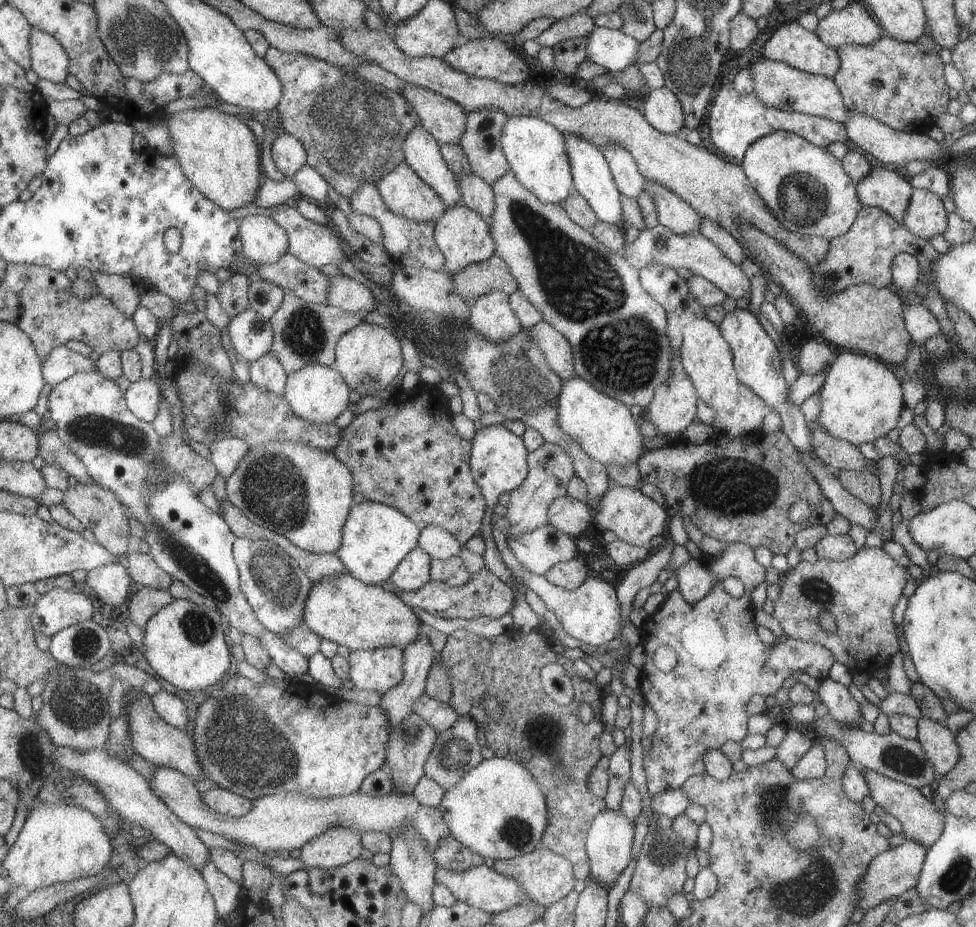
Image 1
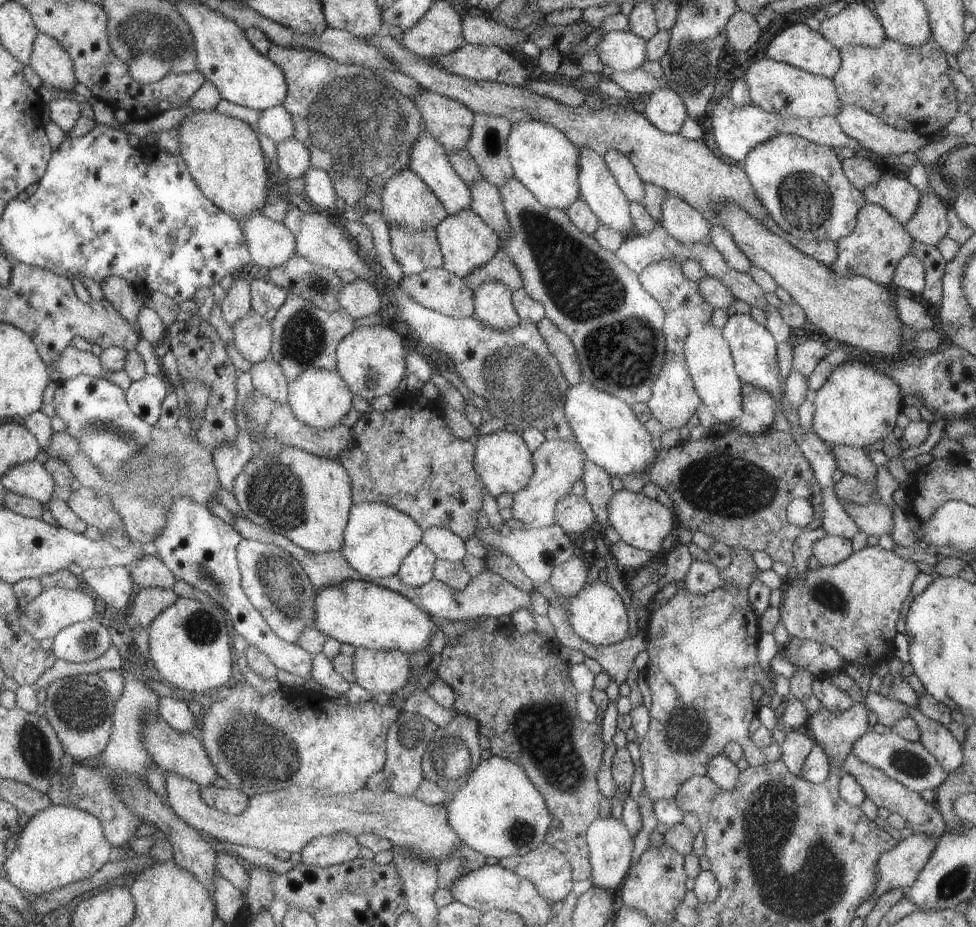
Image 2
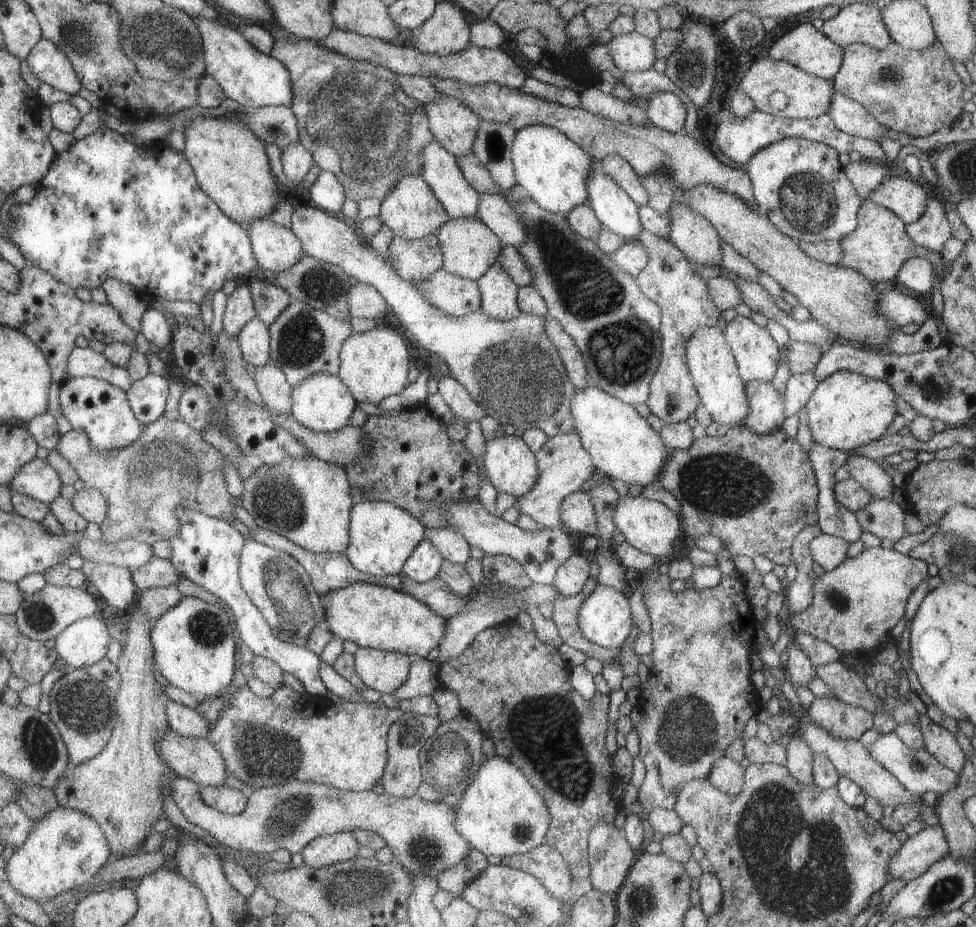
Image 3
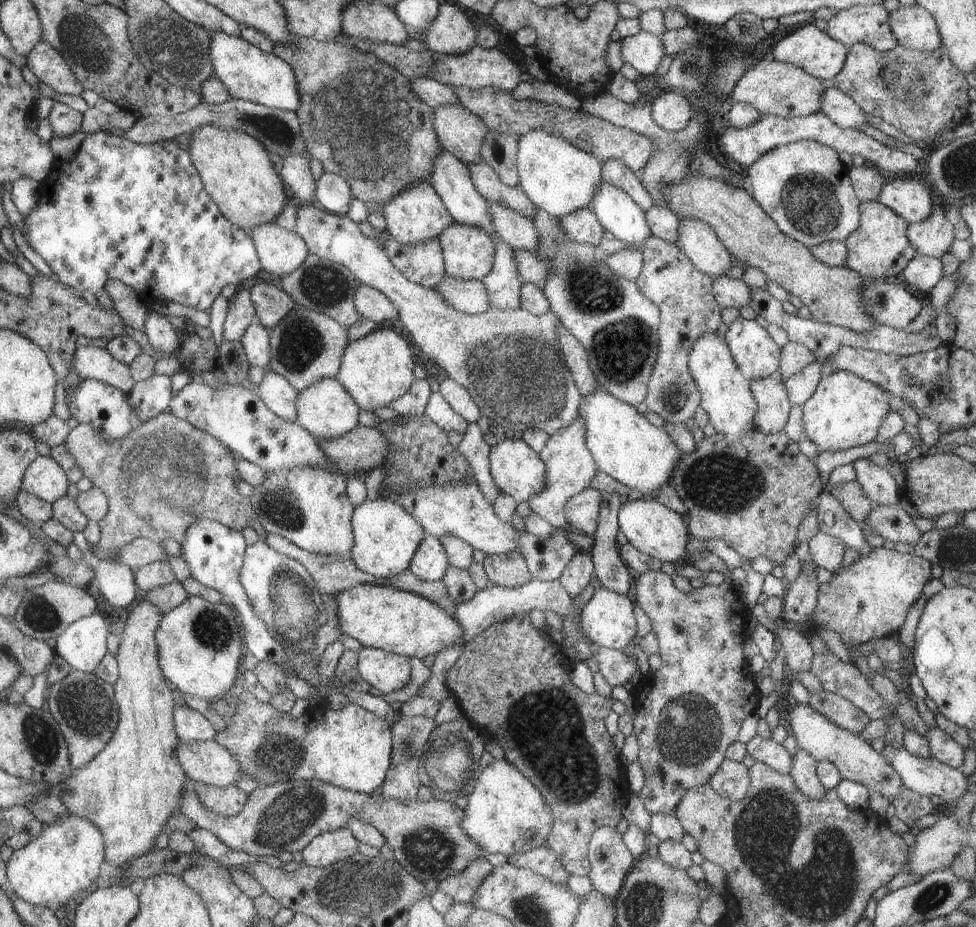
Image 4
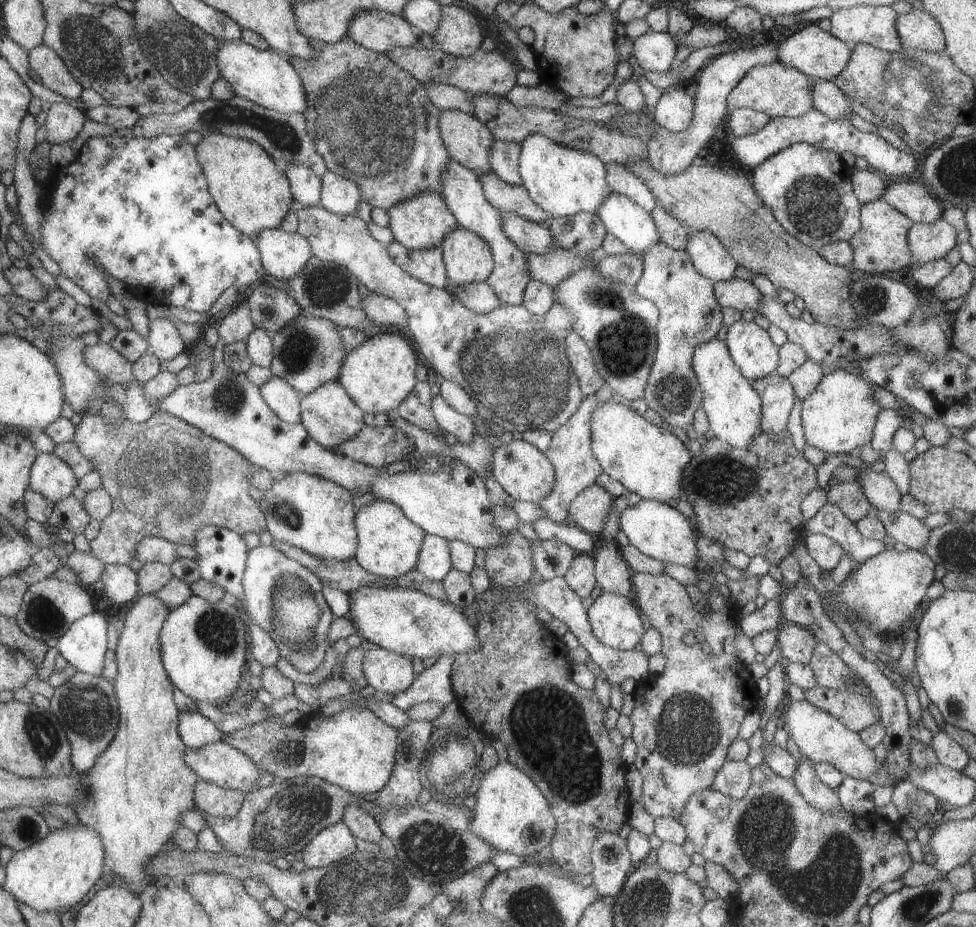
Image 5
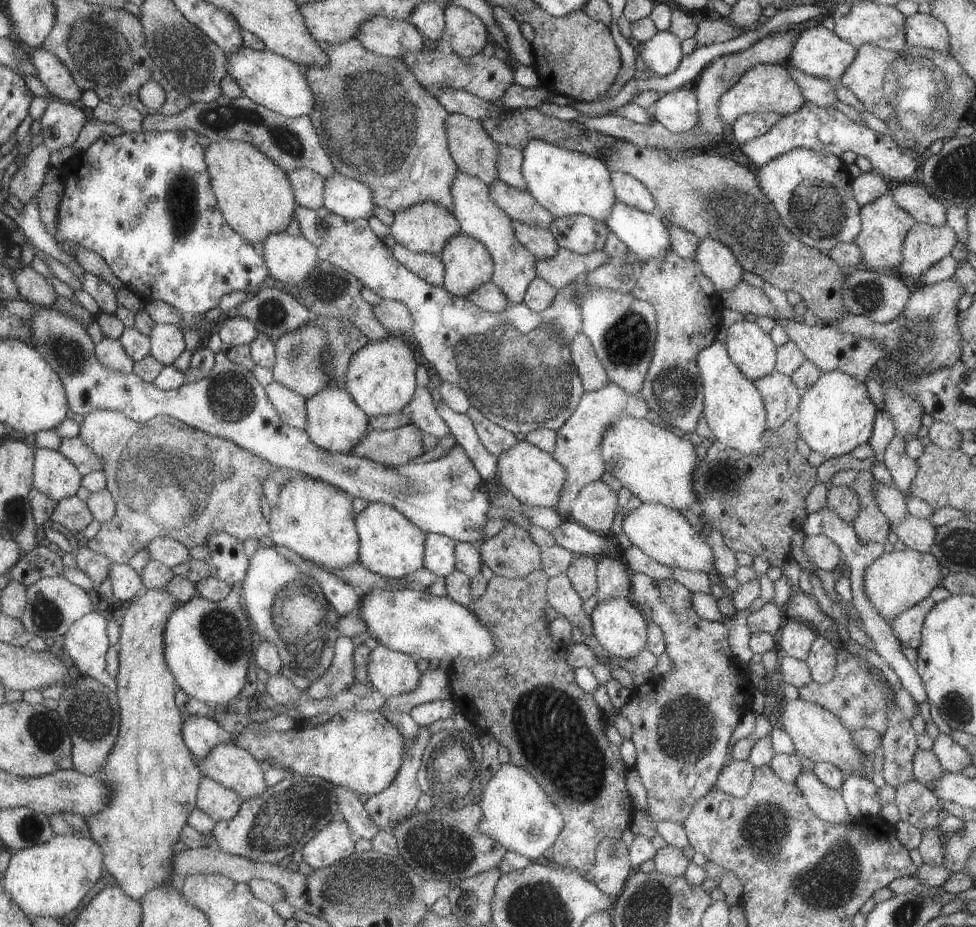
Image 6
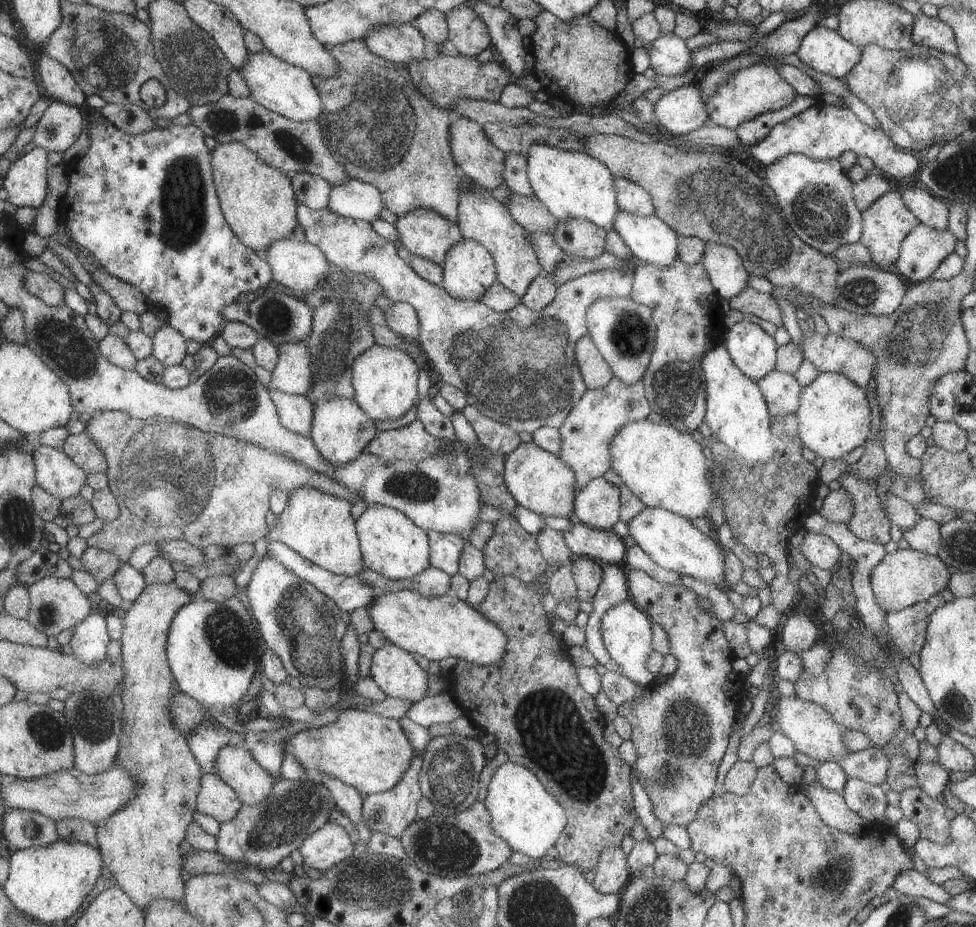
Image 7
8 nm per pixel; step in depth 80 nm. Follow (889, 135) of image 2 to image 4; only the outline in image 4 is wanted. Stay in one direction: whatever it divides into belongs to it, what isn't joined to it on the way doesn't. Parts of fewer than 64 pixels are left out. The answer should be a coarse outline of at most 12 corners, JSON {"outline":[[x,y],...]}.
{"outline":[[832,83],[819,111],[841,128],[867,123],[856,102]]}

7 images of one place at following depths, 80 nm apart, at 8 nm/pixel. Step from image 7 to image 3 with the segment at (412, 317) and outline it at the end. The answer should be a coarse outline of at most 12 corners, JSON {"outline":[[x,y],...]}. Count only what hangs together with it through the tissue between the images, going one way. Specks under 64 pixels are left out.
{"outline":[[369,284],[344,288],[349,316],[376,322],[387,302]]}

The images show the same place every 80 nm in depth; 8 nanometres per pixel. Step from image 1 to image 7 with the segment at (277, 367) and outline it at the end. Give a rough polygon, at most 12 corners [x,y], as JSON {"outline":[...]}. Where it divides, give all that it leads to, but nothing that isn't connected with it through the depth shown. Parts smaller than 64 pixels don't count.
{"outline":[[275,391],[270,398],[282,428],[310,436],[307,397]]}

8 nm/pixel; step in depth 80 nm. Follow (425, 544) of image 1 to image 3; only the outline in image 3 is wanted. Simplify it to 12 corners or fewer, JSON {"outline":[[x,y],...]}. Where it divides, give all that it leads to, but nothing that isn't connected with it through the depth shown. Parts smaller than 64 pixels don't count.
{"outline":[[448,528],[425,529],[444,560],[461,566],[470,547]]}

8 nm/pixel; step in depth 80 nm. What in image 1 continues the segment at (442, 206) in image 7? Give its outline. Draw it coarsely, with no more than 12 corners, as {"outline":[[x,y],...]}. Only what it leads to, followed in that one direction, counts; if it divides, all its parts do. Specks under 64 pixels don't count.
{"outline":[[272,47],[281,130],[348,200],[403,161],[397,91]]}

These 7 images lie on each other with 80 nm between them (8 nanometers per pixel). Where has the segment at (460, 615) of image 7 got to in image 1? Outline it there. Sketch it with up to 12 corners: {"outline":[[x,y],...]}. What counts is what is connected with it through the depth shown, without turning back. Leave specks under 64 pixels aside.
{"outline":[[313,581],[301,619],[350,652],[402,650],[424,626],[395,592]]}

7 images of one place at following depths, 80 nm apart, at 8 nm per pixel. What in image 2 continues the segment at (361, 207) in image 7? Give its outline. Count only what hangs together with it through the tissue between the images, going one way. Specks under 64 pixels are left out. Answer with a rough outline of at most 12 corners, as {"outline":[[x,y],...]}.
{"outline":[[307,168],[302,196],[334,214],[335,190],[323,170]]}

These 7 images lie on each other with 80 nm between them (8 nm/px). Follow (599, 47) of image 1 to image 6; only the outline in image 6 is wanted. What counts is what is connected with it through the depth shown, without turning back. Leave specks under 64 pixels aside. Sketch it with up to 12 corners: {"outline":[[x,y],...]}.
{"outline":[[657,31],[637,53],[654,75],[681,62],[680,41]]}

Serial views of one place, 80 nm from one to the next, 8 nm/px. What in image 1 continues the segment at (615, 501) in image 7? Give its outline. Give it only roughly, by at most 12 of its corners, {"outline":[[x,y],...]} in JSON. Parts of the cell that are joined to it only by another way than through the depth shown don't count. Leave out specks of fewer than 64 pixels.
{"outline":[[568,495],[547,508],[548,524],[580,537],[591,507]]}

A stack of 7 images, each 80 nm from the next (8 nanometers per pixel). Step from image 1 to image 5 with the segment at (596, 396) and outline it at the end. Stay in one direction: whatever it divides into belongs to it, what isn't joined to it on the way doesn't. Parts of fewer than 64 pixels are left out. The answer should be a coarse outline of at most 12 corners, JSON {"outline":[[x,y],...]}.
{"outline":[[622,401],[591,414],[602,472],[641,499],[683,494],[691,452]]}

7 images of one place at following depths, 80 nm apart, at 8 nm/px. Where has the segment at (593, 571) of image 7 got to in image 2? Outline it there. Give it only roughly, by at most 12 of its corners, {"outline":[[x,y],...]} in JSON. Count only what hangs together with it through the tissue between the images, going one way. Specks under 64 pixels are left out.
{"outline":[[579,556],[559,564],[548,580],[557,595],[575,597],[588,567]]}

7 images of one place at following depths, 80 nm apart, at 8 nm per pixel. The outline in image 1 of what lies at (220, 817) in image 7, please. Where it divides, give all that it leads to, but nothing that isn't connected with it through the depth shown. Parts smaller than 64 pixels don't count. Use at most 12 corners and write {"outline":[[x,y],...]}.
{"outline":[[221,787],[200,793],[203,804],[229,818],[251,810],[250,800]]}

